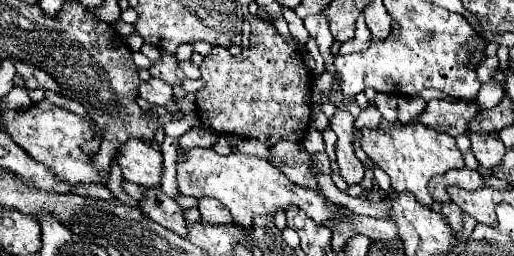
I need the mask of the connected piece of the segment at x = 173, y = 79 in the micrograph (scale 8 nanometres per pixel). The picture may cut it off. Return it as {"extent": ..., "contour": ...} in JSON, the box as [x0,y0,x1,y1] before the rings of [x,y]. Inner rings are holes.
{"extent":[149,51,185,85],"contour":[[[161,51],[161,55],[163,55],[161,61],[157,61],[157,63],[149,69],[149,73],[151,73],[153,77],[163,79],[163,81],[169,83],[169,85],[181,85],[181,83],[185,81],[185,77],[183,77],[183,73],[181,73],[175,57],[167,55],[165,51]]]}

